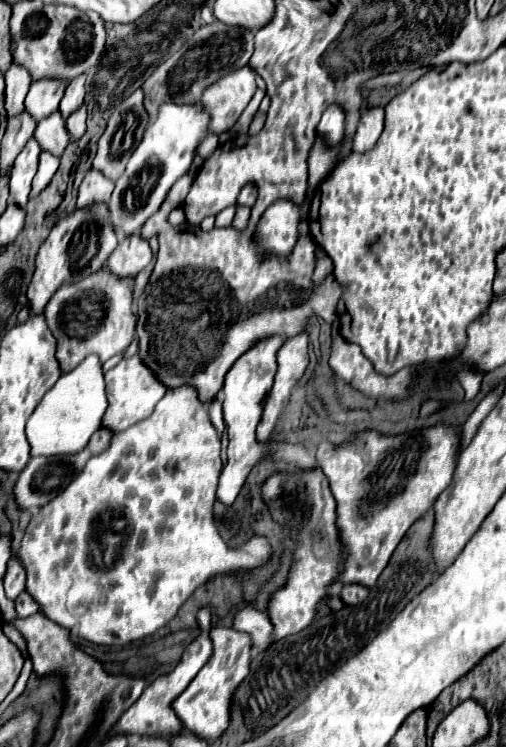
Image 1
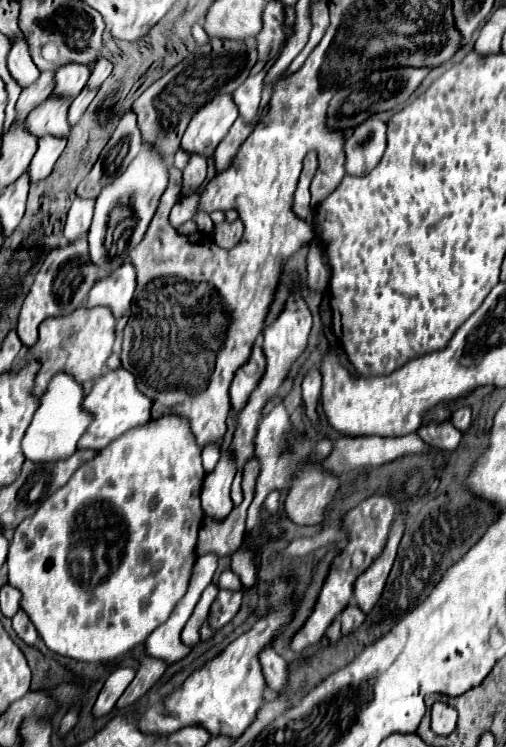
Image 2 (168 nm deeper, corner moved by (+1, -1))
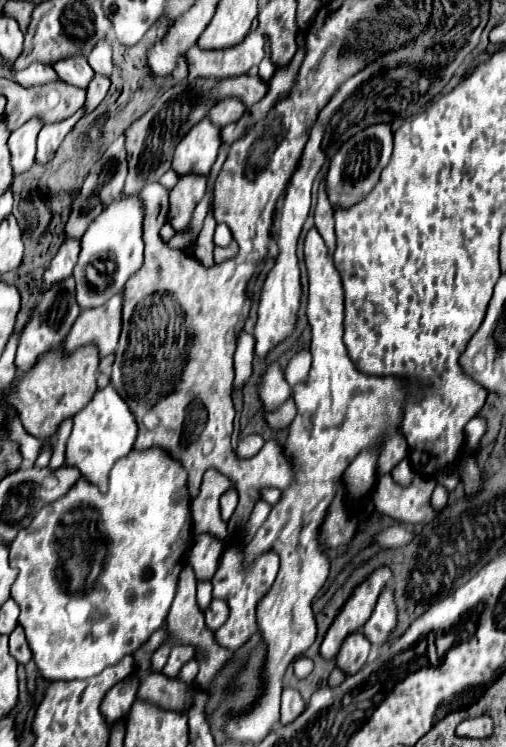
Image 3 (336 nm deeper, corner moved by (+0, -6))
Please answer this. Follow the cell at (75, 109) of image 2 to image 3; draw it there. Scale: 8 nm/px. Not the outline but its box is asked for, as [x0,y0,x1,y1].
[85,74,109,112]

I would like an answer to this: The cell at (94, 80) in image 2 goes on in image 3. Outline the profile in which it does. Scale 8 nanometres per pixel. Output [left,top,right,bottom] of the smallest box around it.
[87,38,113,76]

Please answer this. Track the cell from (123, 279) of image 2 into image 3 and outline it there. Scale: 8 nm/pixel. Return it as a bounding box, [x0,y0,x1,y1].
[63,294,121,358]

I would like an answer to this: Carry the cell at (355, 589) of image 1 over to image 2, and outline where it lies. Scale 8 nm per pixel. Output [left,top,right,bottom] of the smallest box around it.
[340,605,364,633]

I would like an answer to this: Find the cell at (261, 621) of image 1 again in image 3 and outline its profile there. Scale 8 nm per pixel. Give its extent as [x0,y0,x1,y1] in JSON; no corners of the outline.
[279,690,305,724]

